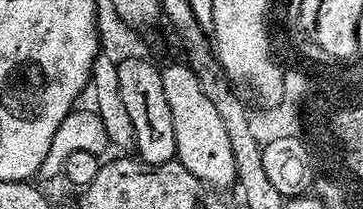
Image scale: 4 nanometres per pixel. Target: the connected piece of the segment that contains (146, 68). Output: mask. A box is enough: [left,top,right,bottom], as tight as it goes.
[118,59,176,166]

